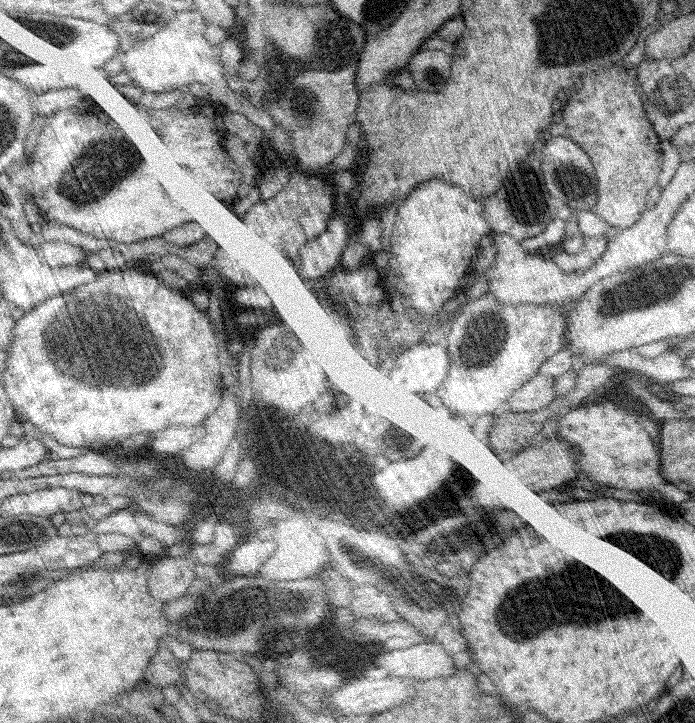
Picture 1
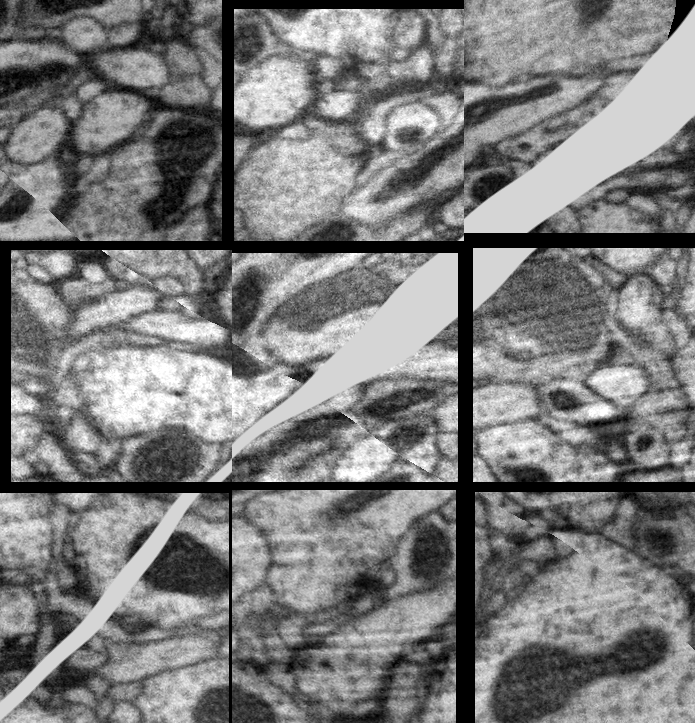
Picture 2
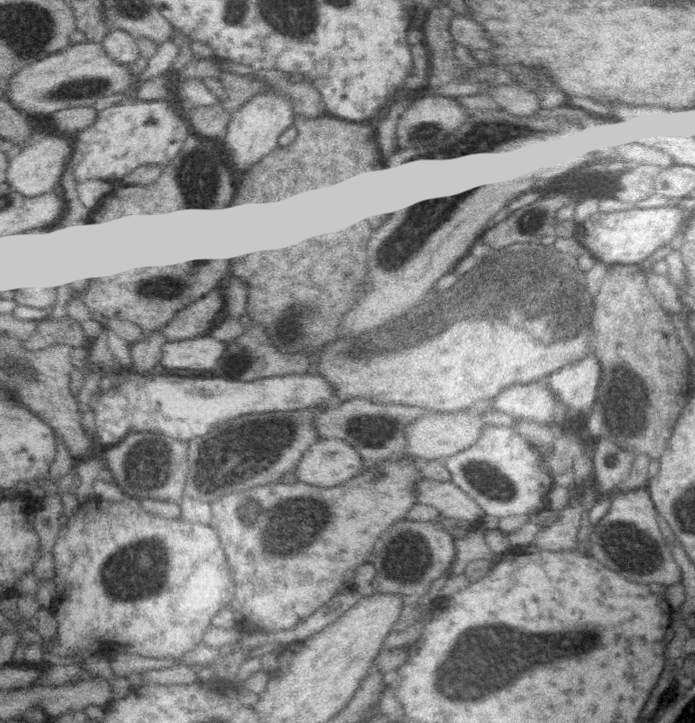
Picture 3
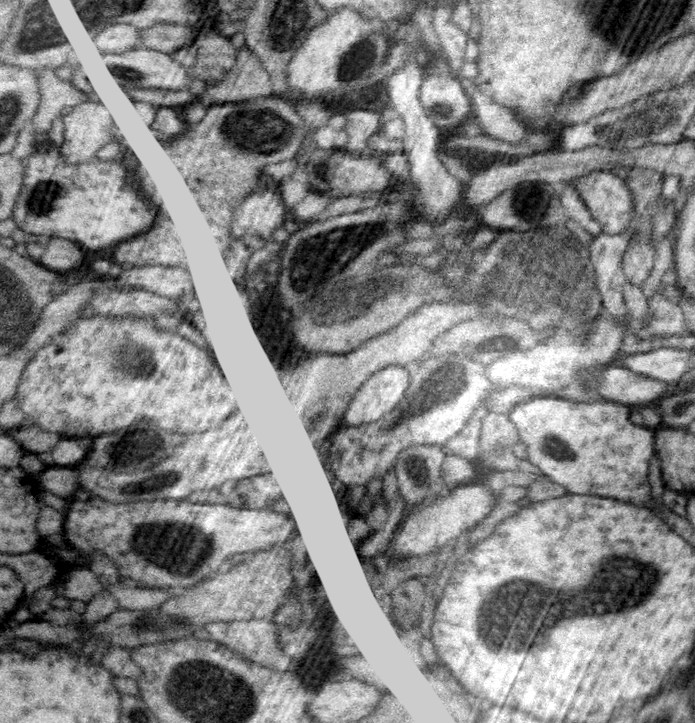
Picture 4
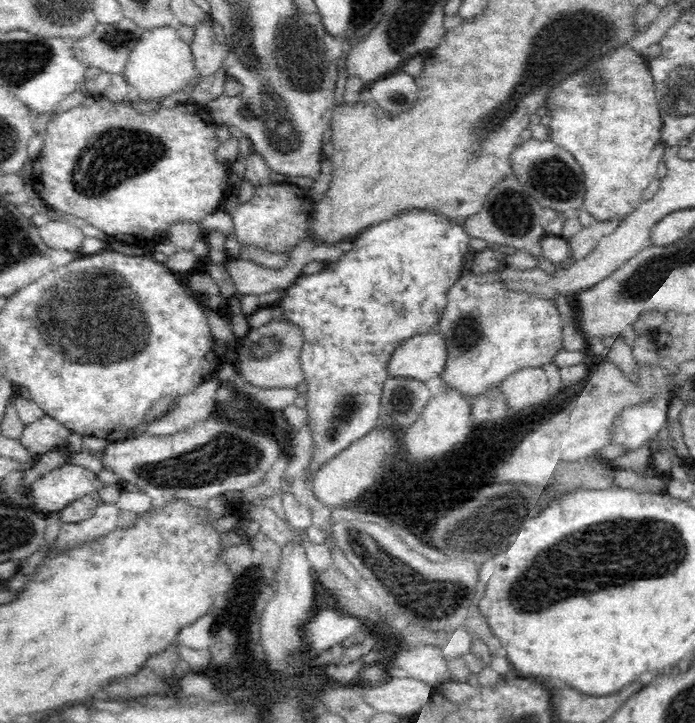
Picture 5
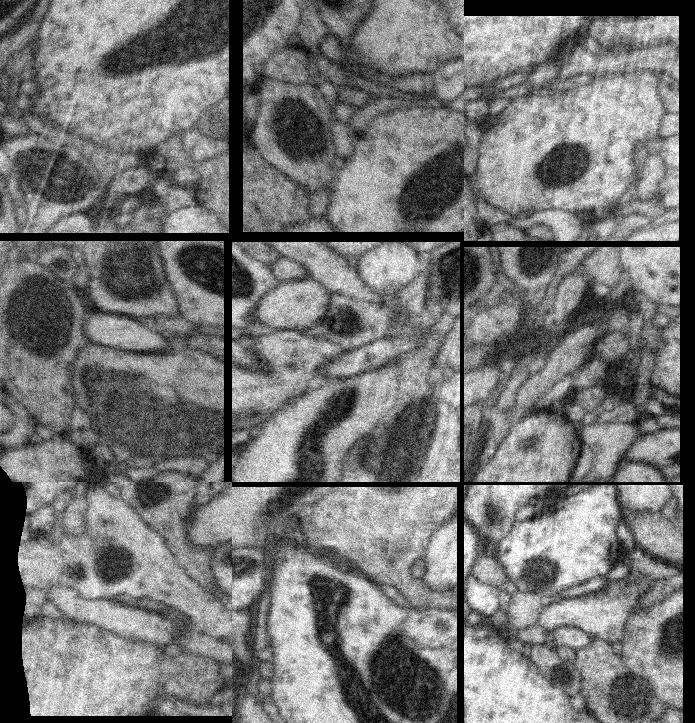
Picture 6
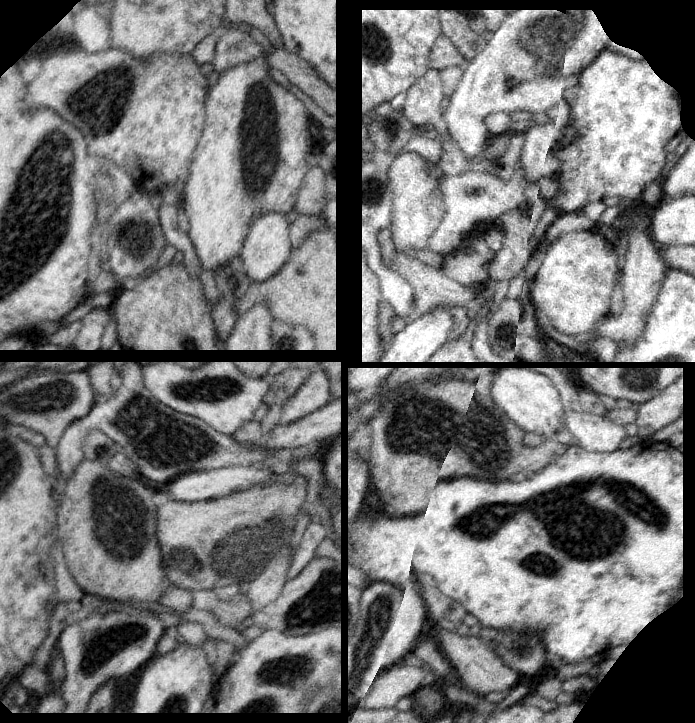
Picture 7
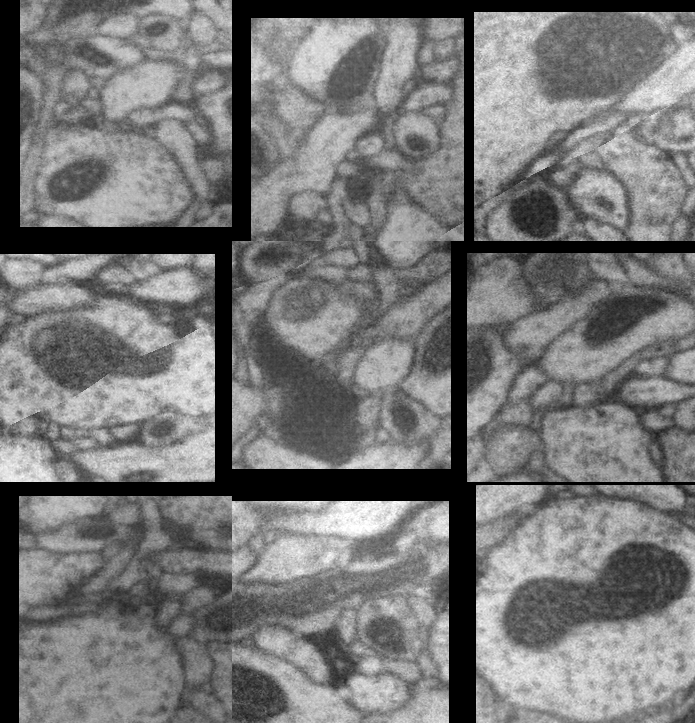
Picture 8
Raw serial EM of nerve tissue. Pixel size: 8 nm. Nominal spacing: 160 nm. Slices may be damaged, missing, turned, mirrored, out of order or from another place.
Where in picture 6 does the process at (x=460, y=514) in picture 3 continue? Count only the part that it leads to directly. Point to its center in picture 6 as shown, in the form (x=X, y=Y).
(x=337, y=276)

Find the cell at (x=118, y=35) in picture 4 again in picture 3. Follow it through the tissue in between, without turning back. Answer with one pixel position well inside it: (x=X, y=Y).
(x=122, y=47)

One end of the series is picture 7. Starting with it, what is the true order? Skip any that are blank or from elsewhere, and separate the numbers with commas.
7, 6, 3, 2, 4, 8, 1, 5

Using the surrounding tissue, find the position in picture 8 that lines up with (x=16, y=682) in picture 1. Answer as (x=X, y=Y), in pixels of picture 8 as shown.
(x=56, y=690)

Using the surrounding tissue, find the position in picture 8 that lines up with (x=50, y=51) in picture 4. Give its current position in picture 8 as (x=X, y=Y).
(x=75, y=42)

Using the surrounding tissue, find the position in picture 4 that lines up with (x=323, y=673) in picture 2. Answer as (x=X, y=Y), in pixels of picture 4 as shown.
(x=282, y=646)

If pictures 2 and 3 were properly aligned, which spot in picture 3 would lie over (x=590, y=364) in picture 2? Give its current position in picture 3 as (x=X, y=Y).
(x=575, y=344)

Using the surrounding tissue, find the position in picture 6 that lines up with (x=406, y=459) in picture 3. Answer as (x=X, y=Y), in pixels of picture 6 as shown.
(x=295, y=300)

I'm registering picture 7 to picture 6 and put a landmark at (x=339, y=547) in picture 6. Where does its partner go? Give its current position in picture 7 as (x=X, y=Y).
(x=456, y=493)

